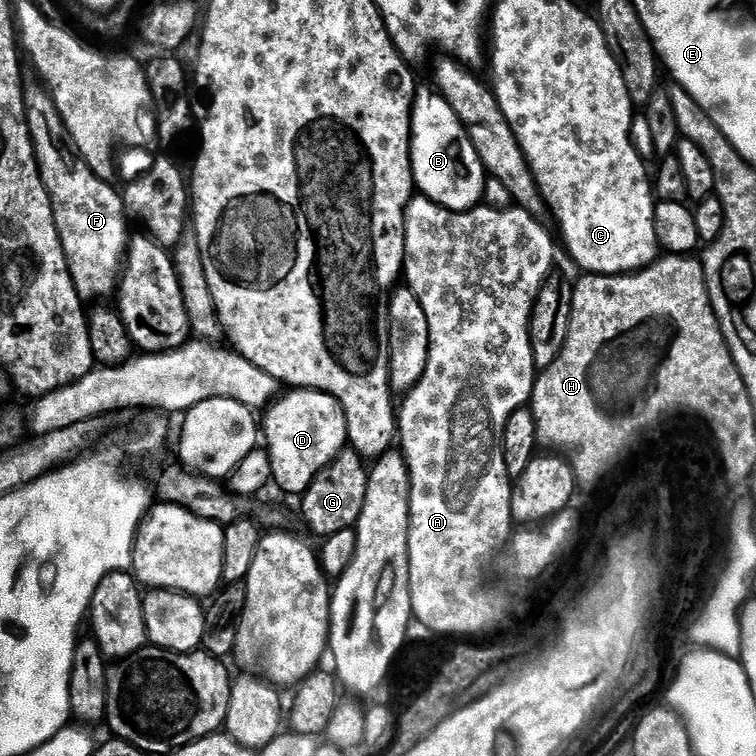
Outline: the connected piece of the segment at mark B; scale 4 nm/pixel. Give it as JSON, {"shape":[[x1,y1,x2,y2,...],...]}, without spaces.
{"shape":[[417,87,416,101,412,104,412,177,419,195,449,208,452,212,466,212,475,208,484,199,484,181,486,173,484,164,478,158,478,150,474,150,474,142,470,142,464,124,454,114,450,102,436,91,435,87]]}

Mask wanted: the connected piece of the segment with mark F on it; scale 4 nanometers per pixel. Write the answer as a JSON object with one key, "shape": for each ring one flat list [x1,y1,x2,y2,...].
{"shape":[[25,87,24,101,42,182,52,199,54,222,58,226,72,280,81,300,103,301,108,298,104,296,117,291,128,251,130,231,124,197,117,189,116,192,112,189,109,181,98,178,98,174,86,166,70,138,70,130,66,130,66,122,62,122,62,114,58,114,58,106,54,106,51,96,43,87]]}

